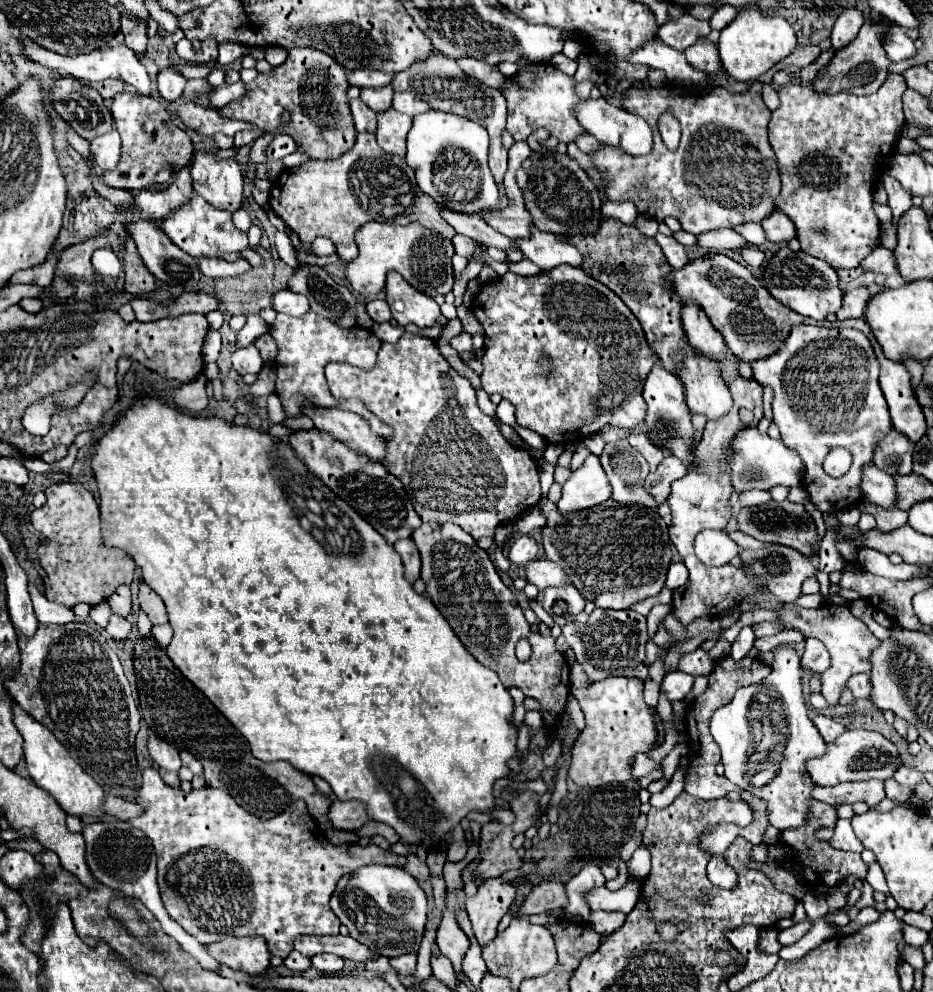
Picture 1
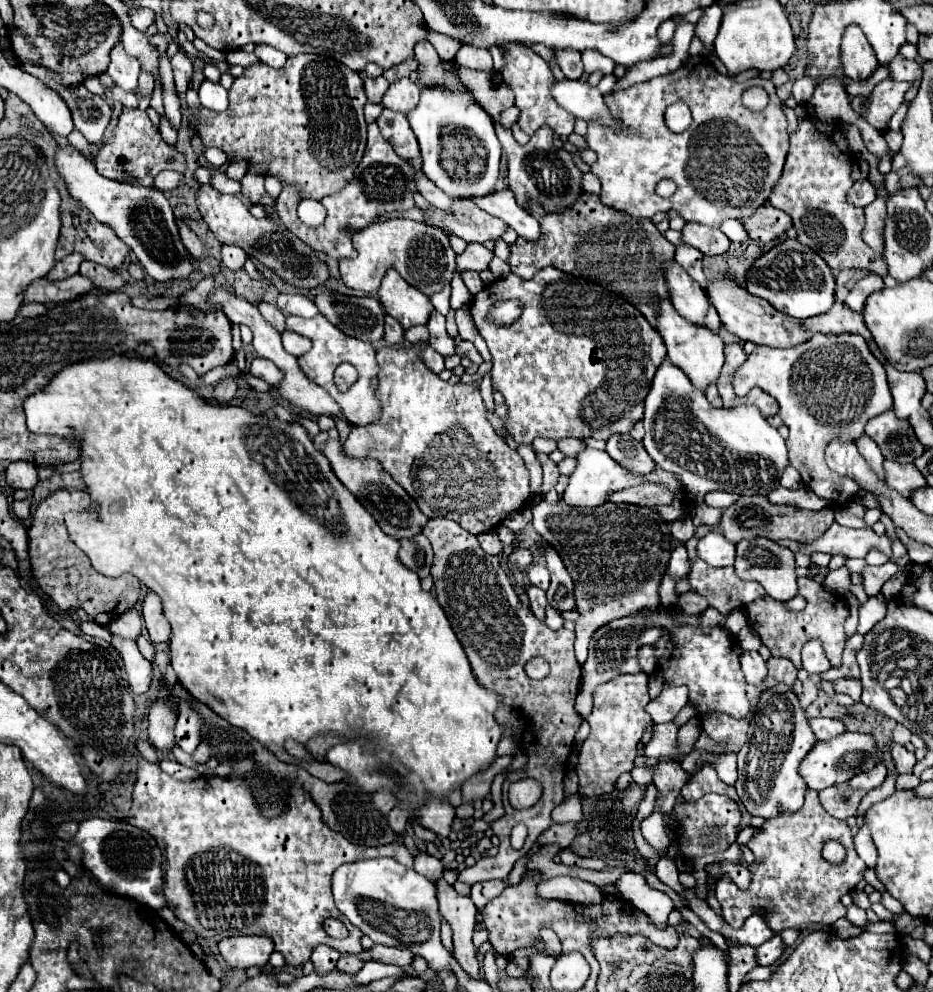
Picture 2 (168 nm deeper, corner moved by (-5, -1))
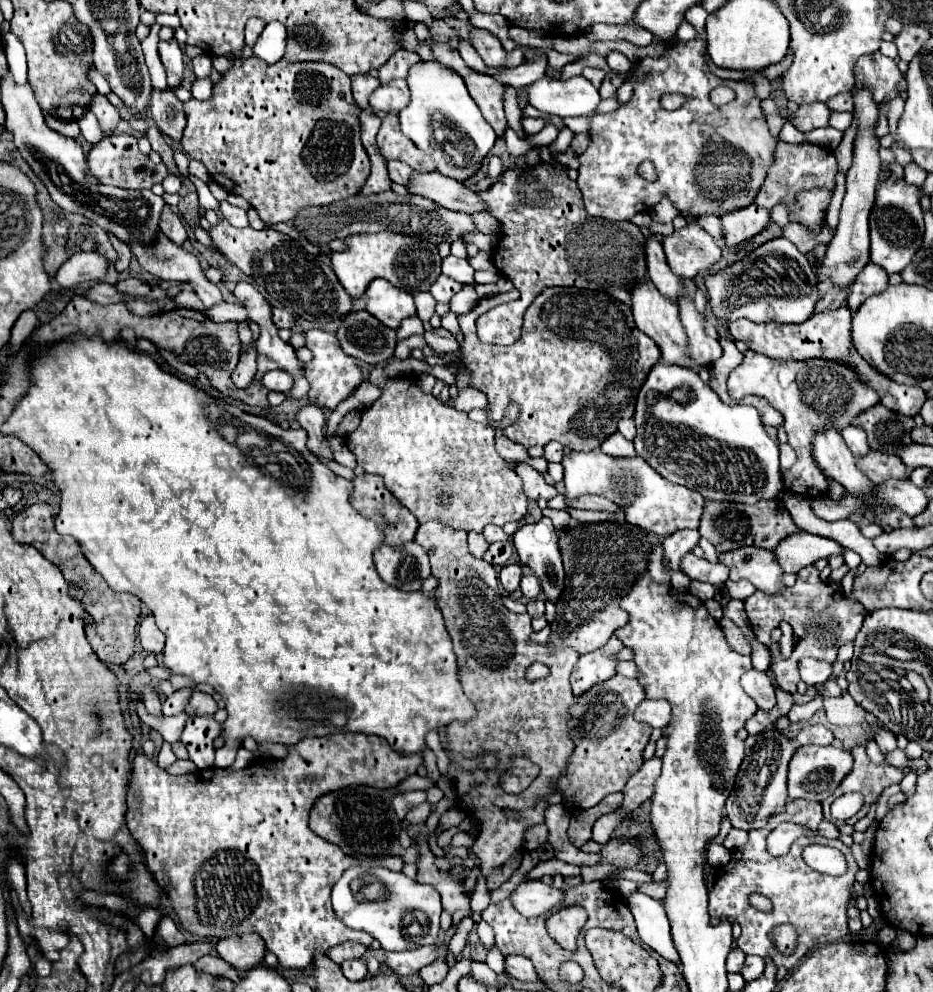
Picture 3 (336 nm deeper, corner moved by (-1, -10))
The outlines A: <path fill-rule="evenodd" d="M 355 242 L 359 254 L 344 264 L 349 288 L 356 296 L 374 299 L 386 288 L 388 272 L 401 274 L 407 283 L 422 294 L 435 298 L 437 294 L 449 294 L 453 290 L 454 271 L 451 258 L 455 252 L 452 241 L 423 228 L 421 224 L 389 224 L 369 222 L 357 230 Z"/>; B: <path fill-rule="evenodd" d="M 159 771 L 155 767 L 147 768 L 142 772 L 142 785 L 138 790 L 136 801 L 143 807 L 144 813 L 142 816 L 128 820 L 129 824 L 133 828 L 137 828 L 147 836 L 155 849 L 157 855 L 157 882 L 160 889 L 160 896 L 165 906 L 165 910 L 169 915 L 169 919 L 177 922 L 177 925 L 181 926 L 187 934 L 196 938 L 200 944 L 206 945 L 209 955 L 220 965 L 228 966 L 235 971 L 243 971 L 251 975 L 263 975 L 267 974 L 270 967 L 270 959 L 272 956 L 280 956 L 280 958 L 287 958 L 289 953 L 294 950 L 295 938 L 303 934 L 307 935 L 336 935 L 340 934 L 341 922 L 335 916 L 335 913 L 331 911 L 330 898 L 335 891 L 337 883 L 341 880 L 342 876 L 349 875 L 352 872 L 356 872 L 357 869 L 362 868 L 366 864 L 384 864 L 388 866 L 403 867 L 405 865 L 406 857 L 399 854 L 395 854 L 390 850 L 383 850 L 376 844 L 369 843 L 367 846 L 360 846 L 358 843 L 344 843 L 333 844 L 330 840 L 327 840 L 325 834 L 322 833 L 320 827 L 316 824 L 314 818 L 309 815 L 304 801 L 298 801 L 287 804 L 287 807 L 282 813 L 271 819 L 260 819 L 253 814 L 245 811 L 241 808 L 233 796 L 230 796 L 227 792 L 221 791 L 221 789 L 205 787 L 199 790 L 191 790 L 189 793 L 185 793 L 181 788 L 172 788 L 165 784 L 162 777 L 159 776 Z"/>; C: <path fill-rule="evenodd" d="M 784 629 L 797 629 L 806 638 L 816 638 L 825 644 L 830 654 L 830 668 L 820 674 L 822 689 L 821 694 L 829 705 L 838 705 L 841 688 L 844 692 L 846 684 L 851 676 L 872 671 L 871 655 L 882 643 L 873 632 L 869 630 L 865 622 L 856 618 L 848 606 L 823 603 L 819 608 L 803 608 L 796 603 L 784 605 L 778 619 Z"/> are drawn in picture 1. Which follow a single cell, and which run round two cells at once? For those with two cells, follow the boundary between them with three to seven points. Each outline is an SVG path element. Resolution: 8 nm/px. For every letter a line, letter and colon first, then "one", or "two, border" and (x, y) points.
A: one
B: two, border (206, 945), (222, 936), (259, 935), (265, 941), (268, 951), (272, 955)
C: one

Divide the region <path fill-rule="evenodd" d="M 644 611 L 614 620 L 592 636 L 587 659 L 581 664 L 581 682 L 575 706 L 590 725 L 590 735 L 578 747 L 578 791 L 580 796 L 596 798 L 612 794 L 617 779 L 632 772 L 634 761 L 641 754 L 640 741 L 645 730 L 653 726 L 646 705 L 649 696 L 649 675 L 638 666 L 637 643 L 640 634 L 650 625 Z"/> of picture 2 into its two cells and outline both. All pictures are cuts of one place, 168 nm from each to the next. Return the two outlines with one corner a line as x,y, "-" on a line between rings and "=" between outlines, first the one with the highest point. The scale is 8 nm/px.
644,611
636,612
636,614
622,617
610,622
608,625
604,625
597,629
597,632
592,636
586,662
581,664
581,682
575,700
576,710
582,718
586,718
591,713
593,704
591,699
593,691
598,685
607,683
607,681
611,681
618,675
641,673
637,659
639,650
637,640
644,629
650,625
650,621
646,617
648,615
=
643,672
618,675
594,689
591,713
585,718
590,725
590,735
575,755
579,759
575,772
580,796
596,798
612,794
617,779
623,773
632,772
634,761
641,754
642,735
653,726
645,709
650,700
649,675

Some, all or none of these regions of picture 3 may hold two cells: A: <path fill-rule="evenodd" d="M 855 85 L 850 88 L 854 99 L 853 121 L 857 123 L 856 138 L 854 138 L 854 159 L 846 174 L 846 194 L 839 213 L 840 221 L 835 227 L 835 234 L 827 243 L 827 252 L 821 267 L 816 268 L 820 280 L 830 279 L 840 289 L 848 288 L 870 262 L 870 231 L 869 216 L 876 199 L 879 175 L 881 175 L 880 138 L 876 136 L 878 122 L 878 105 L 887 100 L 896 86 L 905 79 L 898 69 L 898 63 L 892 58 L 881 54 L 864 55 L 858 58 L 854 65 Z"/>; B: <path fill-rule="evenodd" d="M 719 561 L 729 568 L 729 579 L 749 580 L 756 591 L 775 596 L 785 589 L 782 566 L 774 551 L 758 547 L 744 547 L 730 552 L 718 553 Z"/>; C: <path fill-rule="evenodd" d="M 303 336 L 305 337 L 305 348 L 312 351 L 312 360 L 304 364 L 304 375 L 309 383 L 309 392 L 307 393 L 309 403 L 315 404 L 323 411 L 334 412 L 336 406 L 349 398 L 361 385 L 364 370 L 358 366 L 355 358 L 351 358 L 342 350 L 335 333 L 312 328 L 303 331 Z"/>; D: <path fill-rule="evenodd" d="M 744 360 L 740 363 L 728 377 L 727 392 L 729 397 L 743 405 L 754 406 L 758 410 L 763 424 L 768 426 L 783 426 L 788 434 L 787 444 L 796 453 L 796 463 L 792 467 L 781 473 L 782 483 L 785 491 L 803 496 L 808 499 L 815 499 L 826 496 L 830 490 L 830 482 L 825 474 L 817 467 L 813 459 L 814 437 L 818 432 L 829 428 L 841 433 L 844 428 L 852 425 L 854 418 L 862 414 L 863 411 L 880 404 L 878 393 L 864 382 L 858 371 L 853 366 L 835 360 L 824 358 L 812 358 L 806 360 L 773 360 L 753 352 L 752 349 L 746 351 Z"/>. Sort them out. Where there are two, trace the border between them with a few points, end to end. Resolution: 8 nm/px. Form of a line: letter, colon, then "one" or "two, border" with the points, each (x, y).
A: two, border (856, 84), (863, 82), (870, 89), (873, 99), (879, 104)
B: one
C: one
D: two, border (739, 401), (749, 394), (763, 397), (783, 418), (781, 425)

